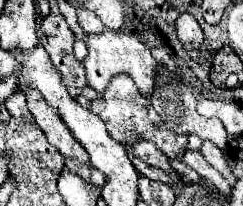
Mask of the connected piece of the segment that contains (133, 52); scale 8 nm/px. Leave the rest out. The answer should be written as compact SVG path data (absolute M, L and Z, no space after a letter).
M103 31L103 33L89 35L87 49L89 49L89 55L85 59L85 69L87 69L89 87L103 93L107 83L111 81L111 77L125 73L135 81L135 85L137 85L137 89L141 91L143 97L153 95L153 85L155 85L155 75L157 75L157 61L153 61L153 55L151 55L151 51L145 43L137 41L133 35L127 35L127 33Z

